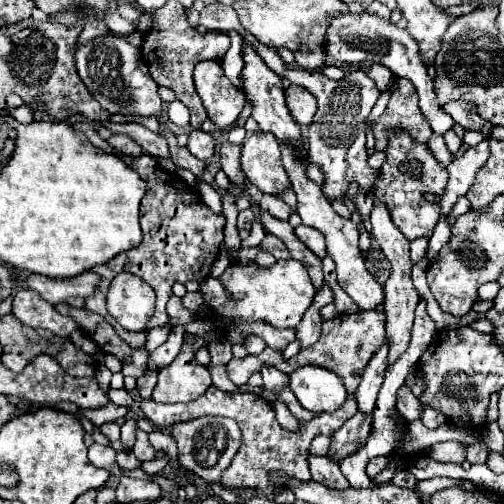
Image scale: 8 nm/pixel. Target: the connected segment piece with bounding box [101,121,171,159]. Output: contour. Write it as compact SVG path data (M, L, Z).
M107 121L107 123L101 123L101 125L109 127L113 133L129 135L133 141L137 141L143 147L143 151L147 155L153 155L157 159L171 159L171 155L167 153L167 141L163 141L163 137L159 137L159 133L153 133L153 131L149 131L147 127L143 127L139 123L121 123L121 125L117 125L117 123Z

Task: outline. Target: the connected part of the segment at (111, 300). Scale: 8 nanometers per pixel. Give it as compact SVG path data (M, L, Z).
M119 273L107 293L107 311L129 331L143 331L155 311L154 290L141 277Z

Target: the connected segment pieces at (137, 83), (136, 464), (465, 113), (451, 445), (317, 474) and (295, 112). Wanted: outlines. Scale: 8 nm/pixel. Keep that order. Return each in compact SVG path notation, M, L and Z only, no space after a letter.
M95 37L75 51L77 71L89 93L99 101L103 109L111 115L139 115L139 117L159 117L163 111L163 101L157 93L155 81L151 81L147 63L141 59L141 51L127 41L115 37Z
M121 451L121 453L117 453L117 465L123 471L133 471L133 469L141 467L141 461L131 451Z
M449 101L447 105L441 105L445 109L445 113L449 113L453 117L455 123L459 123L463 129L467 131L479 131L485 135L493 133L493 127L489 121L483 121L479 117L479 113L475 113L475 107L467 101Z
M457 441L435 443L433 459L439 463L463 463L465 461L465 445L457 443Z
M309 455L309 469L311 469L311 479L333 487L333 489L347 489L349 481L341 475L339 465L331 461L331 457L321 457L321 455Z
M289 85L285 89L285 97L287 97L287 107L293 119L299 125L309 125L317 111L317 99L307 89L297 87L297 85Z

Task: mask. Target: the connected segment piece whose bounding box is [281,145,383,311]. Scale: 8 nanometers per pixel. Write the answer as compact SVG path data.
M281 145L281 155L283 155L283 167L291 179L291 187L297 195L297 211L303 219L303 225L315 227L319 229L325 239L327 239L327 253L333 257L335 265L337 265L337 281L339 287L359 305L359 309L367 311L367 309L379 309L383 307L383 285L377 281L375 275L369 273L365 259L361 255L359 249L359 231L357 225L351 219L345 219L341 215L337 215L331 207L331 203L327 201L327 197L323 197L321 185L317 185L315 181L311 181L307 177L307 167L311 165L311 161L307 161L307 155L303 157L303 161L299 161L299 157L295 157L295 153L291 153L291 149L287 149L287 145Z

